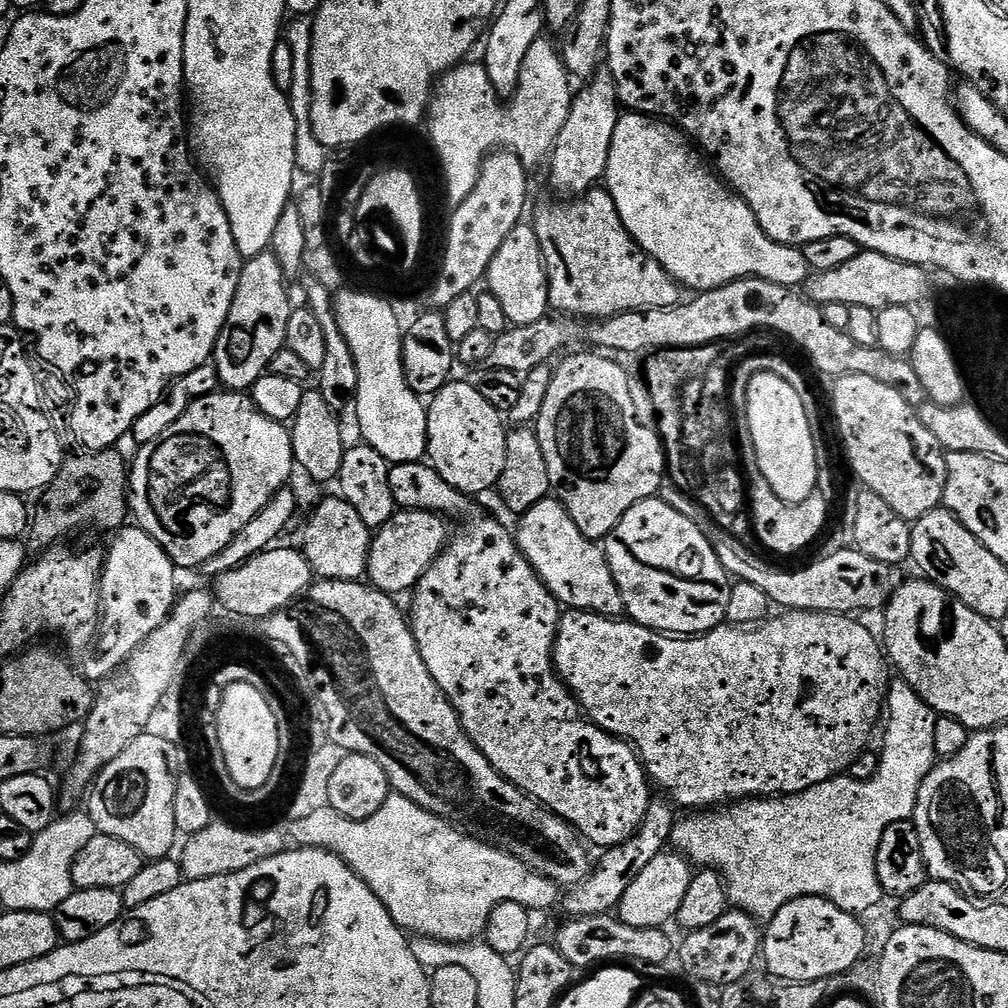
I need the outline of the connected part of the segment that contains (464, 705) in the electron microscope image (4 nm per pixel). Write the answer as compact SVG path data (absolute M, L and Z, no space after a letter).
M427 462L418 464L394 464L389 467L388 477L390 478L390 494L394 494L397 505L404 510L415 510L417 512L435 512L437 516L443 516L449 521L461 520L460 529L455 529L454 535L440 551L439 558L431 564L422 574L422 578L415 586L412 596L412 616L410 612L410 627L418 650L422 654L422 662L426 662L426 670L438 682L444 697L452 703L452 709L460 717L460 725L464 727L464 733L474 742L474 746L488 759L488 765L497 772L499 776L519 788L526 796L531 796L537 804L545 807L554 815L560 817L567 824L571 824L573 829L589 845L597 844L597 849L603 850L613 848L622 842L629 840L640 828L644 821L644 815L650 803L648 788L650 781L644 771L644 766L640 762L640 757L636 755L633 745L626 740L619 740L617 736L612 736L609 732L604 732L597 728L595 724L589 722L576 697L564 687L564 681L556 675L552 662L552 647L556 644L556 631L560 628L560 618L562 615L562 605L560 601L553 598L548 592L548 587L538 578L538 574L530 566L530 562L520 552L516 544L513 533L508 532L492 516L487 516L482 509L476 505L477 501L471 496L465 496L463 492L454 490L452 486L440 477Z

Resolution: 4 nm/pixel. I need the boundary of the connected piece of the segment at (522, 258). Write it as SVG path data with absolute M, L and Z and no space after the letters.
M522 222L510 230L506 242L494 254L494 262L490 262L486 288L501 303L509 325L538 322L549 315L548 271L544 269L542 246L538 246L538 234L534 234L531 223Z

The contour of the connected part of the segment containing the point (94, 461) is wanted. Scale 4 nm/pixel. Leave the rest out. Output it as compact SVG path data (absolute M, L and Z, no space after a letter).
M104 448L101 452L84 450L81 456L69 455L58 474L50 481L47 488L39 493L40 501L34 504L30 516L30 537L40 550L48 550L59 540L80 532L83 528L125 527L130 516L128 495L129 465L126 456L116 448Z

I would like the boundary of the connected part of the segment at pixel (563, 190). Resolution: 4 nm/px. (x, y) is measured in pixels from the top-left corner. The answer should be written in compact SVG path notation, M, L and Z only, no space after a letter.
M606 70L597 71L584 88L572 97L570 114L566 114L566 126L558 134L556 144L550 153L552 164L553 193L564 198L584 195L604 180L610 158L610 142L614 138L614 126L618 126L622 105L612 76Z

